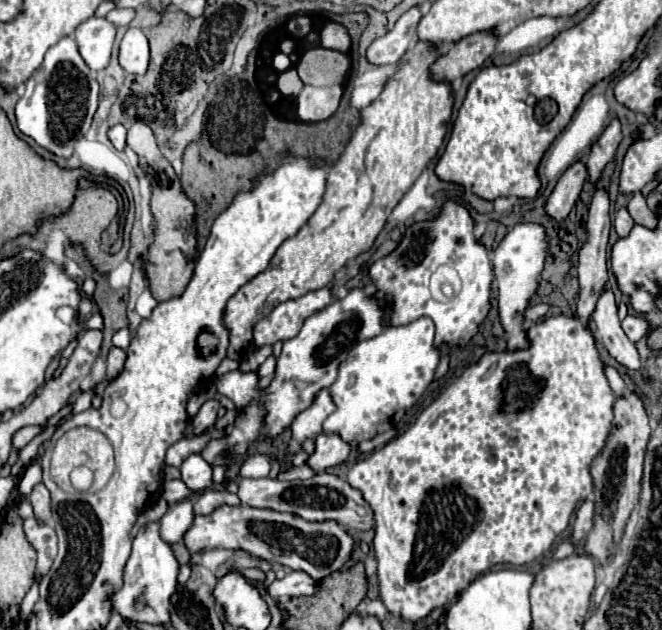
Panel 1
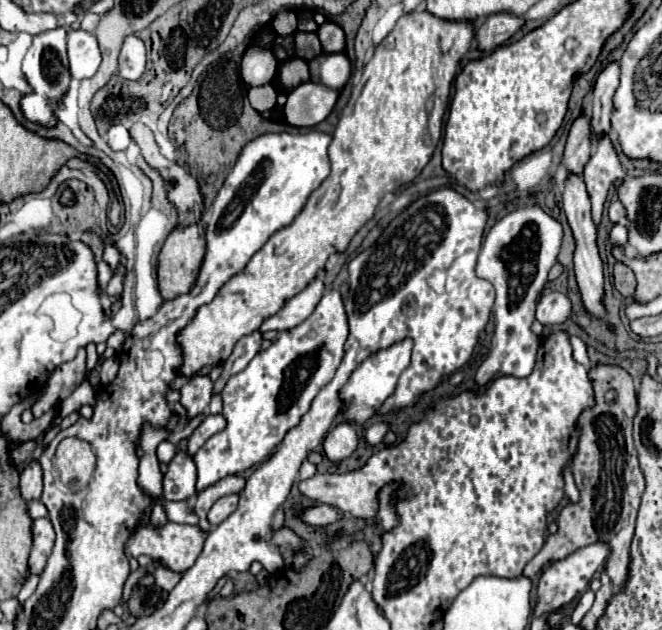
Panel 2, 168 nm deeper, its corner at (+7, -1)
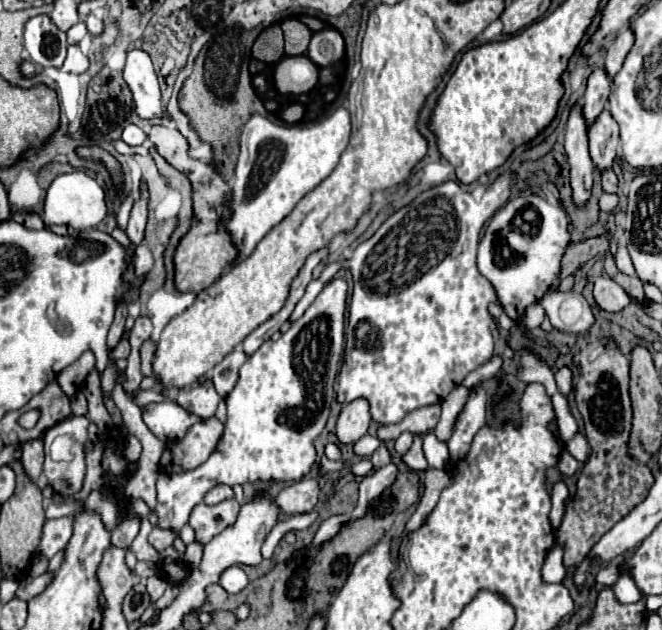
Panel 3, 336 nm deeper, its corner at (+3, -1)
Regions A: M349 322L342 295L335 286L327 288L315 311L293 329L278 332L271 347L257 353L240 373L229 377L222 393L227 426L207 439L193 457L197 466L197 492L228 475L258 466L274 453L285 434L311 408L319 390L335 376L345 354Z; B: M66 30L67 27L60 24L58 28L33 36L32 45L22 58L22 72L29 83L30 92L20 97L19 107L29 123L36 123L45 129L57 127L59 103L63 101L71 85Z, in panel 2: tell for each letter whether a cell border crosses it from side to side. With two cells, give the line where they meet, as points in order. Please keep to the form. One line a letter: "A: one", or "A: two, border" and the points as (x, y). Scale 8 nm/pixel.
A: one
B: one

